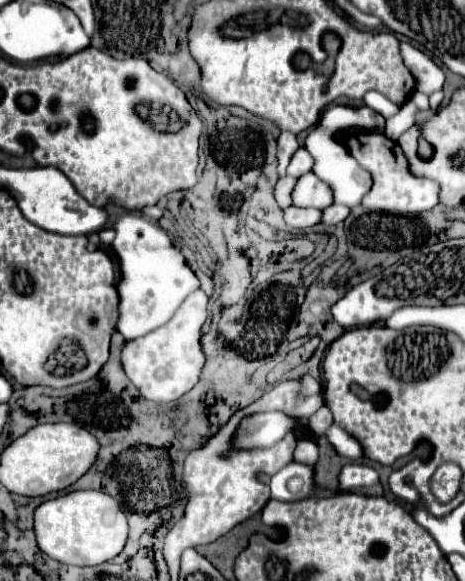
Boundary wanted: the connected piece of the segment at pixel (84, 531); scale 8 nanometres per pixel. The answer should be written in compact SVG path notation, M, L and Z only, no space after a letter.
M72 491L44 501L34 511L38 547L52 559L66 565L100 565L122 553L128 539L128 519L120 503L102 491Z

